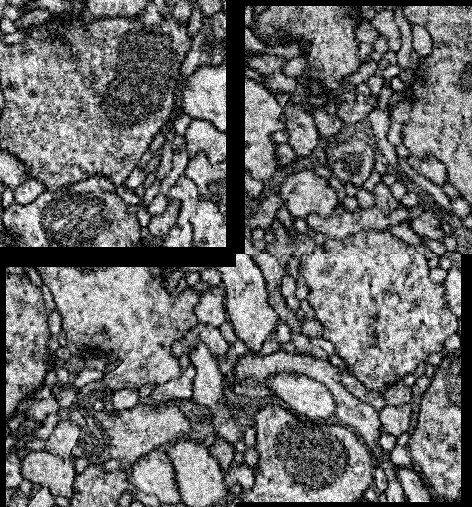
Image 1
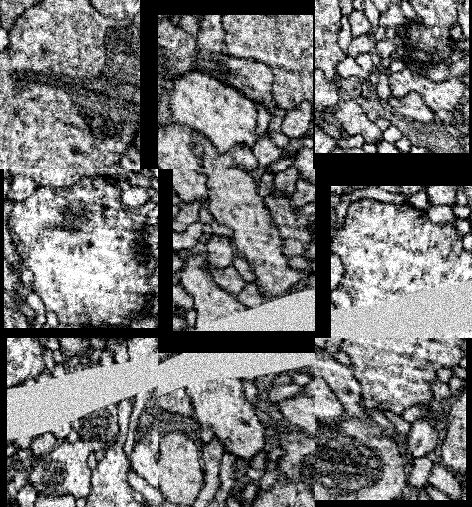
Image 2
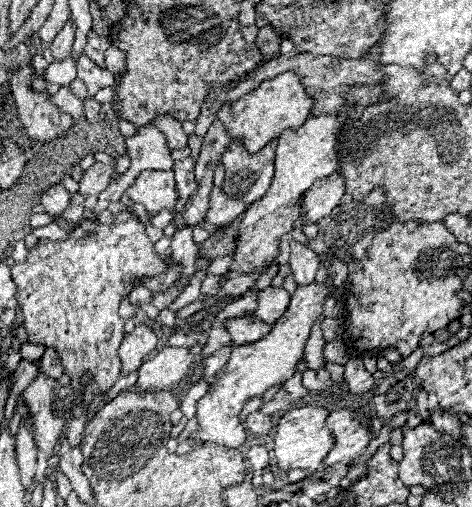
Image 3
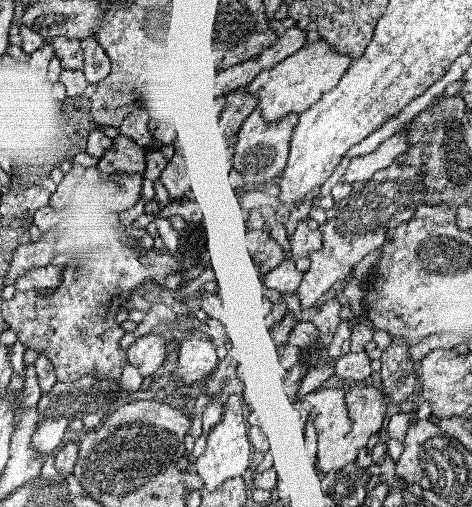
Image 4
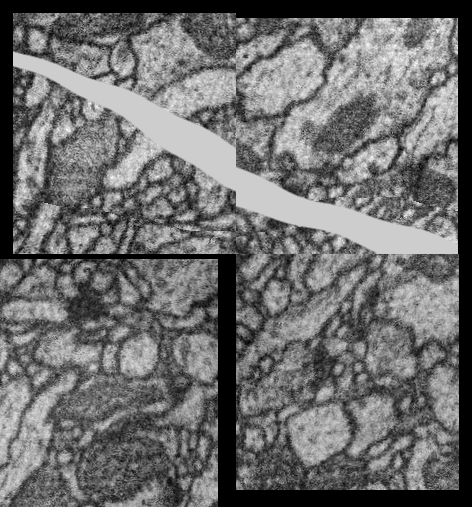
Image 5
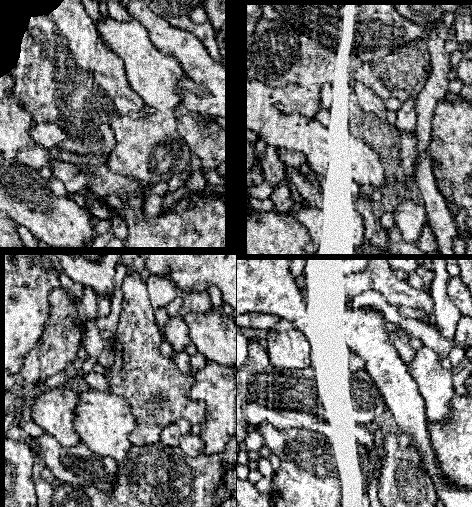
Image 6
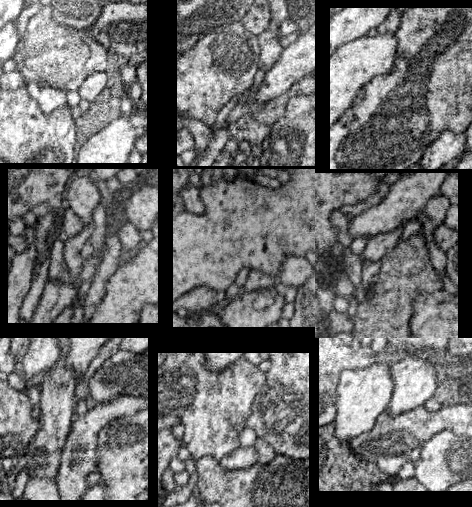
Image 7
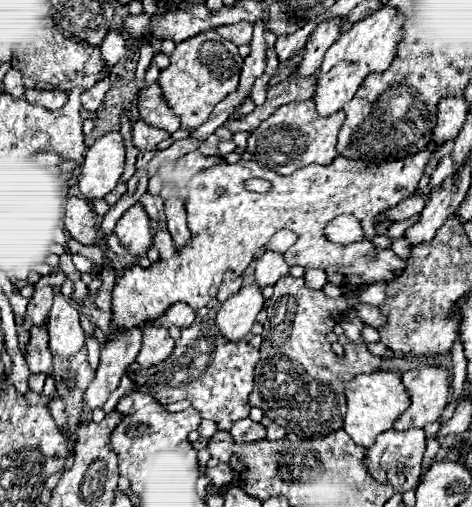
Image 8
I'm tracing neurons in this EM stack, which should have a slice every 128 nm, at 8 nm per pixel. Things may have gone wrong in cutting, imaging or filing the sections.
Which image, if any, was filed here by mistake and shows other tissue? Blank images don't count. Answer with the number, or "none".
none

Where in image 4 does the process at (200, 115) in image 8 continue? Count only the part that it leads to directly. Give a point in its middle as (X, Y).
(152, 36)

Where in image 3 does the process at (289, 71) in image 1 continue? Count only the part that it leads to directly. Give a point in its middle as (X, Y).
(422, 145)

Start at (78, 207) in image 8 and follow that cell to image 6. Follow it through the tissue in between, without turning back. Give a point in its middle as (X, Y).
(410, 217)

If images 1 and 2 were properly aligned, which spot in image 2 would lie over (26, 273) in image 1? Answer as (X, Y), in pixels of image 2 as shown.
(12, 247)

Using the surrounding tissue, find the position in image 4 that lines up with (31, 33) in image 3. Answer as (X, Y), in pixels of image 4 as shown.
(9, 34)

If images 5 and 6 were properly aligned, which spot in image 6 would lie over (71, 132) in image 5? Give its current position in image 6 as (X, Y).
(398, 122)

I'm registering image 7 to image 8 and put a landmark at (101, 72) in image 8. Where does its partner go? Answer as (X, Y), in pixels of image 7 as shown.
(97, 71)

